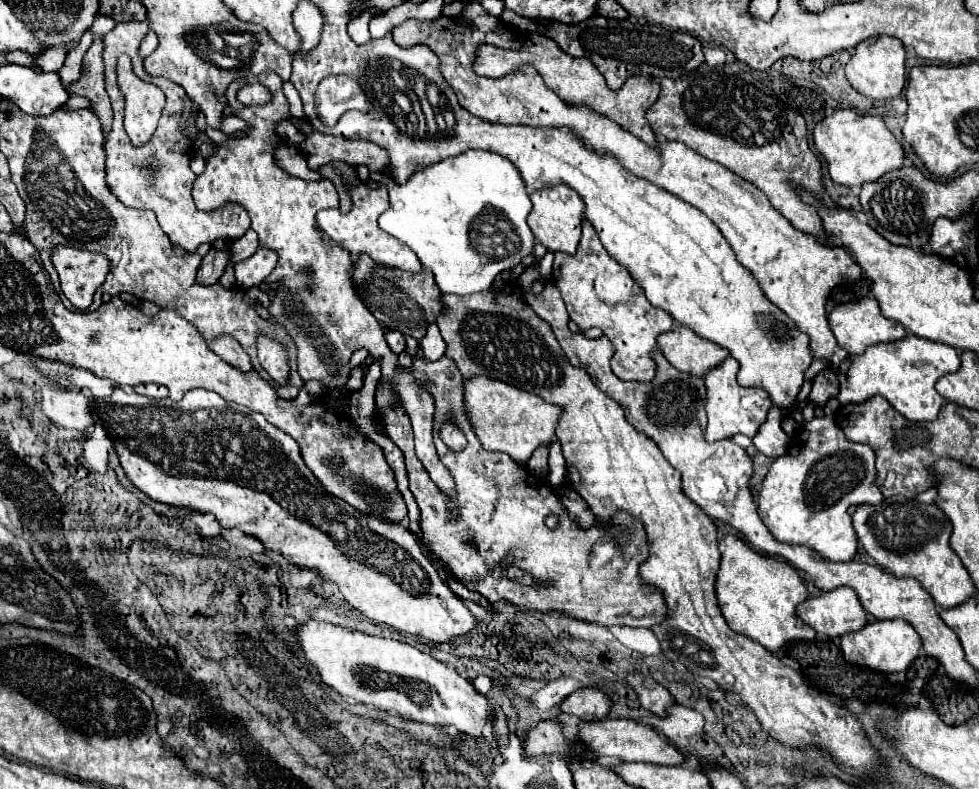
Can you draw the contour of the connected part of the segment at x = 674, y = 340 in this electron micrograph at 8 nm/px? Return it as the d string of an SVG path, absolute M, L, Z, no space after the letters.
M682 324L666 334L660 334L658 348L666 360L670 360L670 364L694 376L704 376L708 370L716 368L730 356L724 348L696 336L688 326Z

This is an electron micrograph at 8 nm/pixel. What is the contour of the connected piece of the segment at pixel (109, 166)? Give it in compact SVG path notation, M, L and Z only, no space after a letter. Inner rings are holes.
M148 20L142 22L122 22L116 24L116 28L104 36L104 82L106 92L110 96L110 104L114 110L114 124L112 132L104 142L106 150L106 184L110 192L128 208L136 210L152 210L158 216L158 222L164 230L164 234L170 238L172 244L184 248L186 252L196 252L200 244L212 244L218 238L238 240L244 236L244 232L250 228L250 218L238 204L228 204L224 208L218 208L214 212L202 212L194 206L192 200L192 184L194 184L194 172L190 170L190 158L192 158L192 142L184 136L188 120L198 116L198 108L188 98L182 86L166 80L156 78L144 72L144 60L138 54L140 42L150 32ZM120 54L128 54L134 64L134 72L156 86L160 86L166 94L166 106L162 110L154 136L150 142L146 142L140 148L134 148L130 142L122 120L124 120L124 94L118 88L116 82L116 58Z

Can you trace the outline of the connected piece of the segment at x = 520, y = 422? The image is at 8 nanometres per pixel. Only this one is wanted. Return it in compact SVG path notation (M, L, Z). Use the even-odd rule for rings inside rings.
M488 376L464 378L464 404L468 420L484 450L504 452L514 462L528 462L540 444L552 442L562 412L562 408L544 402L540 396Z

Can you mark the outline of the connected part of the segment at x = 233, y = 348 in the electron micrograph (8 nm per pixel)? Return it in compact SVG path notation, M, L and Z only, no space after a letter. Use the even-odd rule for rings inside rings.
M218 336L218 340L208 340L208 346L212 348L212 352L216 352L222 360L226 360L228 364L242 368L244 372L252 370L250 364L250 356L244 352L244 348L234 340L234 336Z

